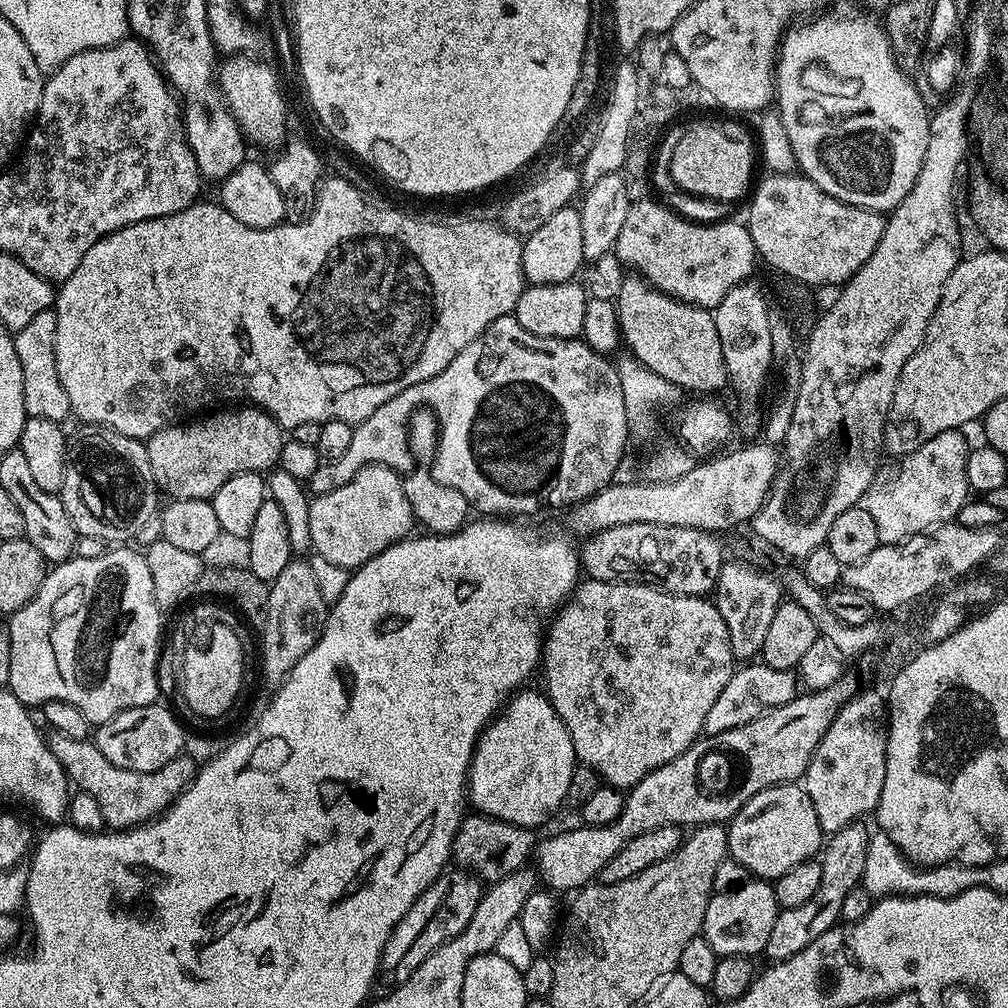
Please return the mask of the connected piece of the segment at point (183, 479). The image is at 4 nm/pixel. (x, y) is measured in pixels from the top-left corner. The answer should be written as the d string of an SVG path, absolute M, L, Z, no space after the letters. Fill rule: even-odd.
M232 406L229 412L216 412L213 416L201 415L187 422L177 422L158 430L148 437L148 457L150 470L156 479L157 489L165 492L165 497L174 500L211 500L212 496L234 474L239 472L267 473L277 467L280 451L286 436L276 417L271 412L255 406Z

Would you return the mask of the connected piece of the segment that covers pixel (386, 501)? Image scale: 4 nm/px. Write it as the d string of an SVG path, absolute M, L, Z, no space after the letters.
M371 464L354 474L346 486L338 486L338 490L330 490L330 494L312 496L310 500L310 538L311 551L315 555L326 558L326 562L334 562L334 566L342 566L355 570L370 562L382 550L391 544L405 539L413 531L414 517L410 510L410 502L406 502L406 490L401 473L384 464Z

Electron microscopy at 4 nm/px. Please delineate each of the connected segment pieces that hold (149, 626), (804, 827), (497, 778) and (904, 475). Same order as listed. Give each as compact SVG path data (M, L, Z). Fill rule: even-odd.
M132 546L113 547L116 548L113 552L112 549L105 550L98 558L82 558L73 555L67 560L57 563L44 577L36 597L26 606L11 613L6 624L10 632L10 666L7 687L25 706L33 706L32 704L49 706L54 703L70 702L70 706L78 706L78 710L82 710L89 725L99 726L105 724L110 718L122 714L122 710L157 703L159 696L156 695L160 692L160 680L156 677L156 663L160 660L160 644L162 648L162 636L160 640L162 609L158 607L154 598L154 578L150 578L147 555L143 551L135 552L134 549L128 547Z
M796 782L754 794L754 798L747 800L727 821L726 827L729 857L742 862L753 877L765 882L774 882L782 878L786 870L794 870L794 866L813 859L826 840L818 814L814 814L814 802L810 802L806 790Z
M528 691L515 693L497 712L496 719L481 732L468 767L466 796L479 815L492 816L502 822L536 830L539 829L539 824L546 823L559 810L560 803L563 805L567 801L570 778L578 761L570 730L566 730L562 718L548 701L547 695L543 691Z
M960 430L938 434L910 455L892 462L896 464L883 465L877 471L862 504L878 526L881 544L900 544L922 530L955 521L958 510L970 499L966 478L970 444L964 441L964 434Z

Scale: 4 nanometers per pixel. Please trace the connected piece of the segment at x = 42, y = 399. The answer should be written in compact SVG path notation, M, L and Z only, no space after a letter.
M49 310L37 314L27 326L22 326L14 334L14 350L18 350L18 362L22 365L22 394L24 411L34 418L46 418L50 422L63 425L64 419L72 416L70 398L62 390L62 378L58 378L58 366L54 358L54 334L56 314Z

